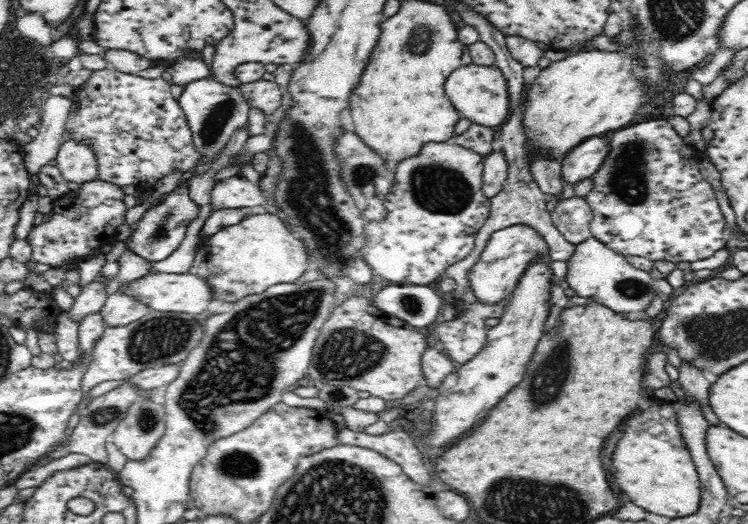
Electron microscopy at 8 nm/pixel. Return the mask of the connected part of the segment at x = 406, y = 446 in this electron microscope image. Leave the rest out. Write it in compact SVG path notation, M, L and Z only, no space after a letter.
M346 427L337 430L336 438L339 444L369 448L387 456L390 460L398 463L404 472L418 484L434 484L434 480L430 478L432 474L426 470L420 448L401 428L388 432L388 434L370 436L362 431L356 432Z

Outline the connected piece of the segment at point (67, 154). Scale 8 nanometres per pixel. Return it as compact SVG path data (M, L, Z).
M73 140L62 143L55 158L55 165L67 184L86 184L93 182L98 176L96 159L92 151Z

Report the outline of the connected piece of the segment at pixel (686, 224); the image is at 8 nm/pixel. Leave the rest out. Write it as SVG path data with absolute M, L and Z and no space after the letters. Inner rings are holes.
M651 119L611 131L605 138L608 156L591 176L592 189L585 201L592 209L591 237L610 250L626 256L641 256L654 262L696 262L712 256L732 235L718 207L712 185L704 180L698 166L698 150L688 146L684 137L667 119Z

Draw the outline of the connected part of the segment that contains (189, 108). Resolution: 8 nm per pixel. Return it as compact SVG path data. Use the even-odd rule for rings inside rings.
M207 78L189 82L178 102L184 109L184 114L188 117L188 126L192 127L192 140L194 145L196 145L196 151L200 154L200 158L202 156L206 158L206 162L212 163L219 156L217 152L222 150L229 138L232 137L231 134L234 134L234 131L244 123L248 123L249 103L244 98L242 90L240 88L232 88L220 82L211 81Z

